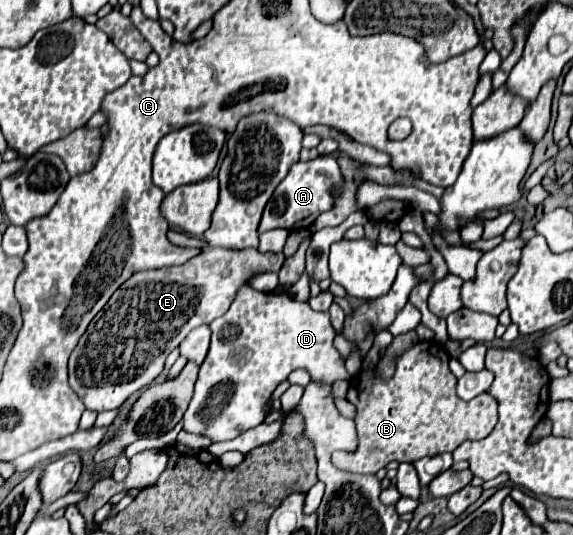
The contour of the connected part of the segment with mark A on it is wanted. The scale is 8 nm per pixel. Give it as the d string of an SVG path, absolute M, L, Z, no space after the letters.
M319 155L317 159L311 159L307 163L297 161L293 169L289 169L289 177L285 177L277 185L273 197L269 199L261 217L259 233L269 229L287 229L287 231L309 229L323 211L329 211L333 207L335 193L331 193L331 189L333 185L341 185L341 183L343 183L343 177L335 157Z

